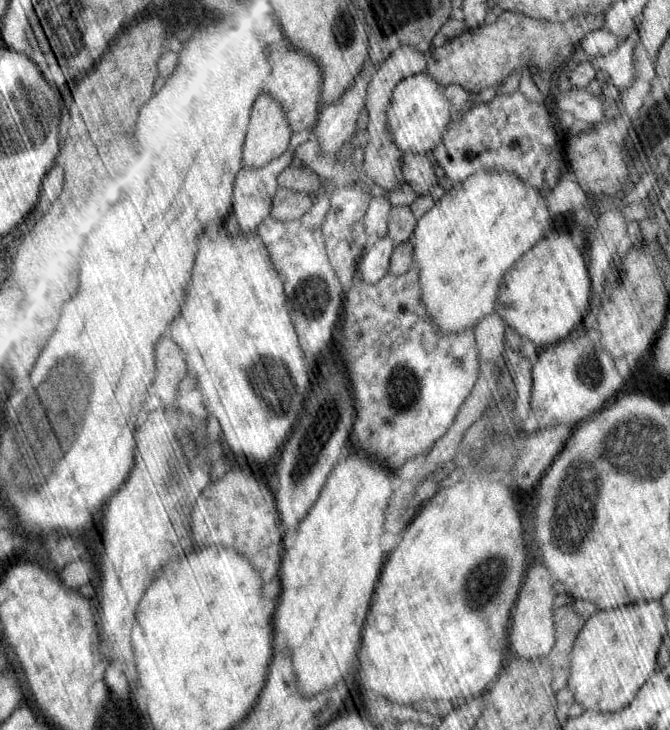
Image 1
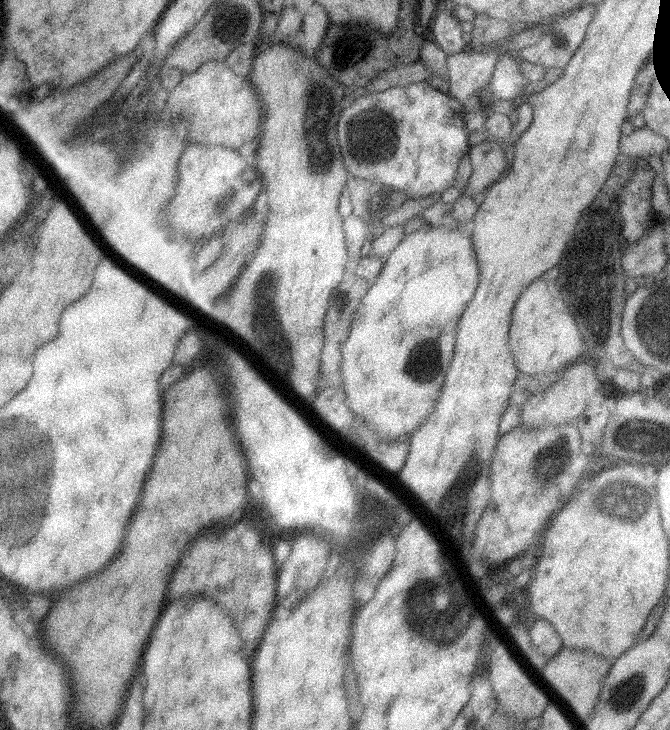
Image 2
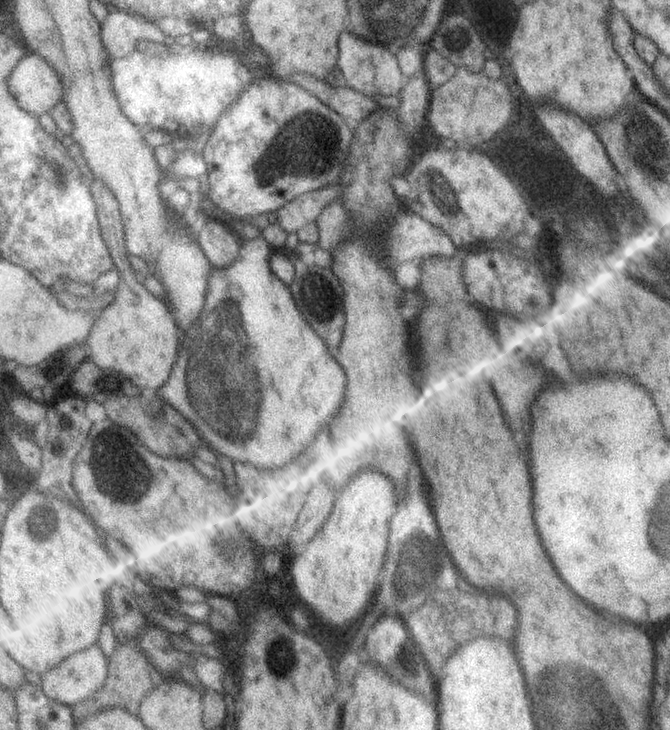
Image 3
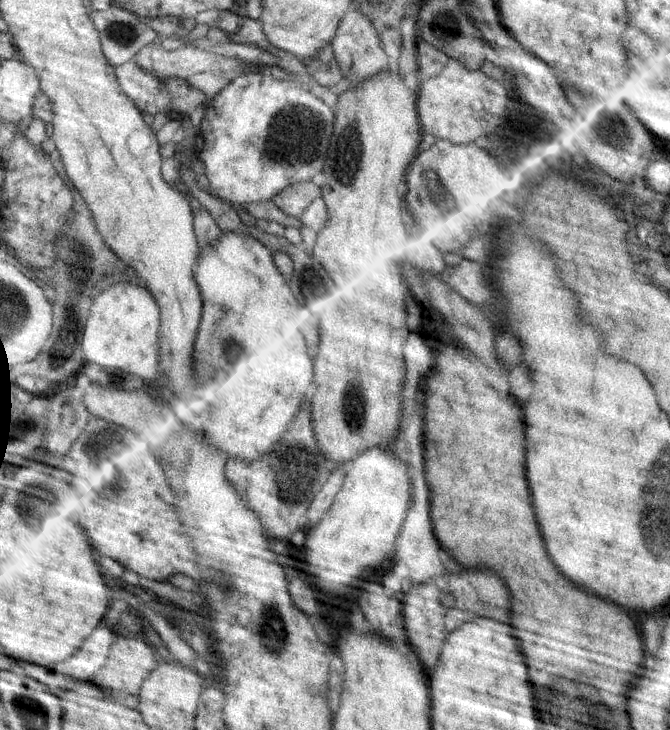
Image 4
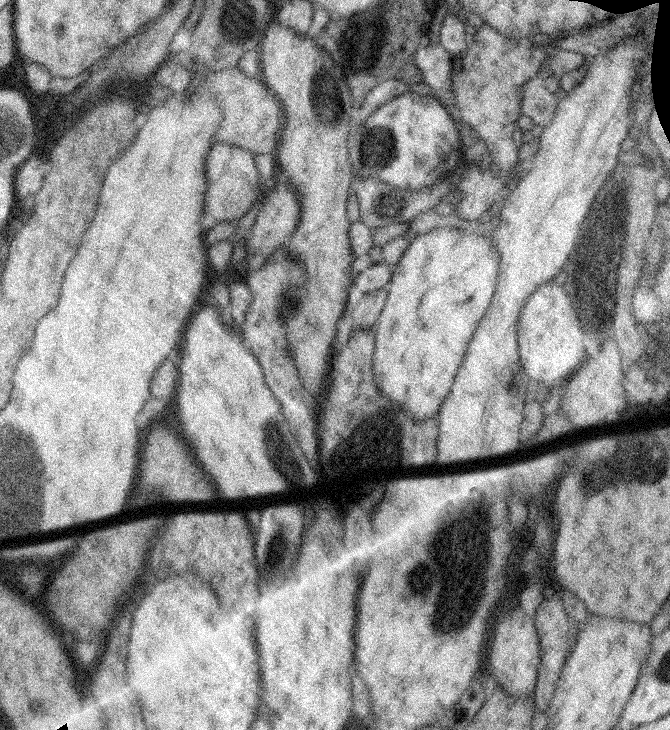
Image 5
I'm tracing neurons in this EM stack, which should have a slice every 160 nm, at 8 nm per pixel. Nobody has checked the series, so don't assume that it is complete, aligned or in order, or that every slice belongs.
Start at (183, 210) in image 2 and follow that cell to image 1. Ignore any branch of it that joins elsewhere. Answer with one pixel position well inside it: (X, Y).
(269, 136)

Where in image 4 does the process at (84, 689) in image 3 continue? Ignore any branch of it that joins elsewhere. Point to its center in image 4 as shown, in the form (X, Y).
(92, 653)

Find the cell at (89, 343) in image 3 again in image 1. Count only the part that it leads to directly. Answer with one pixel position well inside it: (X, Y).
(544, 297)

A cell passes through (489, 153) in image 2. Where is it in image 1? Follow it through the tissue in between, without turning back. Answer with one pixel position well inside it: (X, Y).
(485, 57)

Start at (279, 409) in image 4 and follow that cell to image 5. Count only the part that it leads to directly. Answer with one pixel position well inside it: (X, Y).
(441, 288)

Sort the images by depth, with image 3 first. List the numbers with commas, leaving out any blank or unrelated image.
3, 4, 2, 5, 1

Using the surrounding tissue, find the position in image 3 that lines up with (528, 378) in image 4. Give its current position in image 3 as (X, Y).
(527, 377)

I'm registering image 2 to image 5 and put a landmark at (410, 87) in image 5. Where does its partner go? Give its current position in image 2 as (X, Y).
(406, 77)

